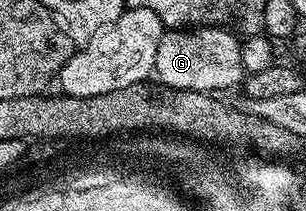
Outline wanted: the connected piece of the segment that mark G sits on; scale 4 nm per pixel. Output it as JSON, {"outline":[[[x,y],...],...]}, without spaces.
{"outline":[[[200,26],[172,28],[165,31],[155,56],[153,73],[160,84],[186,90],[217,93],[234,85],[245,77],[242,64],[241,39],[227,27]]]}

